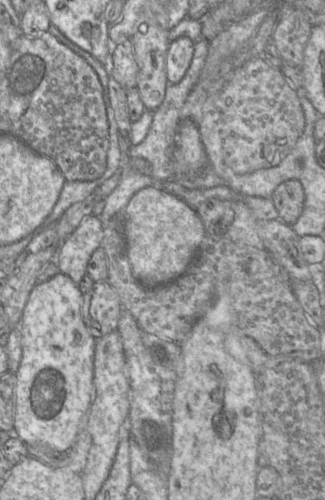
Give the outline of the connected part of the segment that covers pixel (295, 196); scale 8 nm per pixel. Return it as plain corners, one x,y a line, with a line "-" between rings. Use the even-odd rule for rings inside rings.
290,179
279,184
272,194
278,219
288,225
294,224
302,213
305,193
302,184

